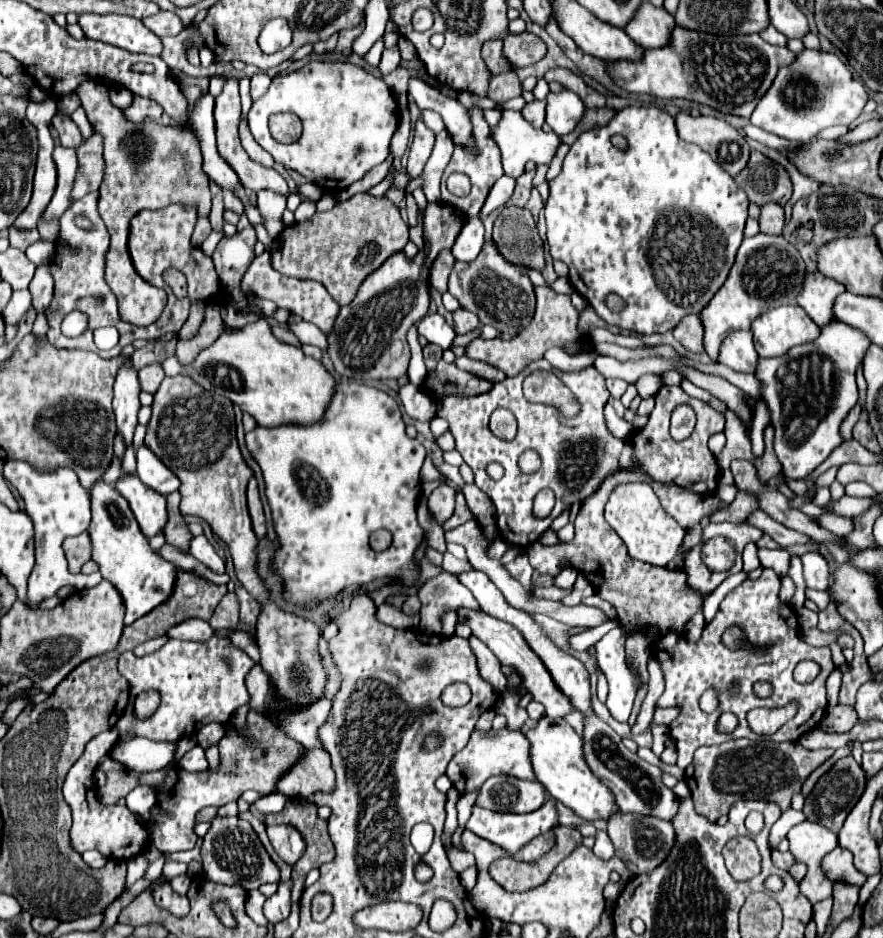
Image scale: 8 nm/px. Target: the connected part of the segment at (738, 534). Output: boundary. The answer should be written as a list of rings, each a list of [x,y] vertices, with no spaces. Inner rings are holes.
[[[710,522],[704,530],[702,530],[702,542],[710,540],[712,536],[726,536],[730,538],[734,544],[736,544],[736,550],[738,550],[738,558],[736,558],[736,564],[732,568],[730,574],[734,572],[740,572],[740,554],[744,550],[744,546],[748,542],[758,542],[758,538],[762,536],[762,530],[746,524],[746,522],[738,522],[738,524],[732,524],[732,522]]]

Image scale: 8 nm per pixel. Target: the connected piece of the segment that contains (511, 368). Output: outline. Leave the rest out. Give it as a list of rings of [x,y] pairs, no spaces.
[[[536,286],[536,314],[532,318],[532,322],[514,338],[514,340],[484,340],[484,338],[476,338],[466,346],[466,356],[474,358],[474,360],[482,360],[486,364],[492,364],[496,368],[500,368],[506,376],[516,376],[524,370],[524,366],[528,362],[538,360],[540,356],[544,356],[544,352],[552,346],[558,348],[568,348],[570,352],[574,352],[580,340],[578,334],[578,310],[574,310],[570,296],[558,294],[548,286]]]

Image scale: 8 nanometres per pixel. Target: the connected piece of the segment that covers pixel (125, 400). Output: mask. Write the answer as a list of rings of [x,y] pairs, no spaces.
[[[122,366],[114,384],[114,414],[118,432],[124,436],[126,444],[132,444],[132,434],[136,428],[136,414],[140,410],[138,394],[142,392],[138,372],[134,366]]]

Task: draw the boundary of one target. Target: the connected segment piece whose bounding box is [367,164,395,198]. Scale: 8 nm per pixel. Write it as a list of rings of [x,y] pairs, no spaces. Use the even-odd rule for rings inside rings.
[[[392,164],[386,178],[382,182],[380,182],[380,184],[377,184],[375,187],[368,190],[367,193],[377,198],[384,196],[387,190],[391,187],[391,179],[394,169],[395,167]]]

